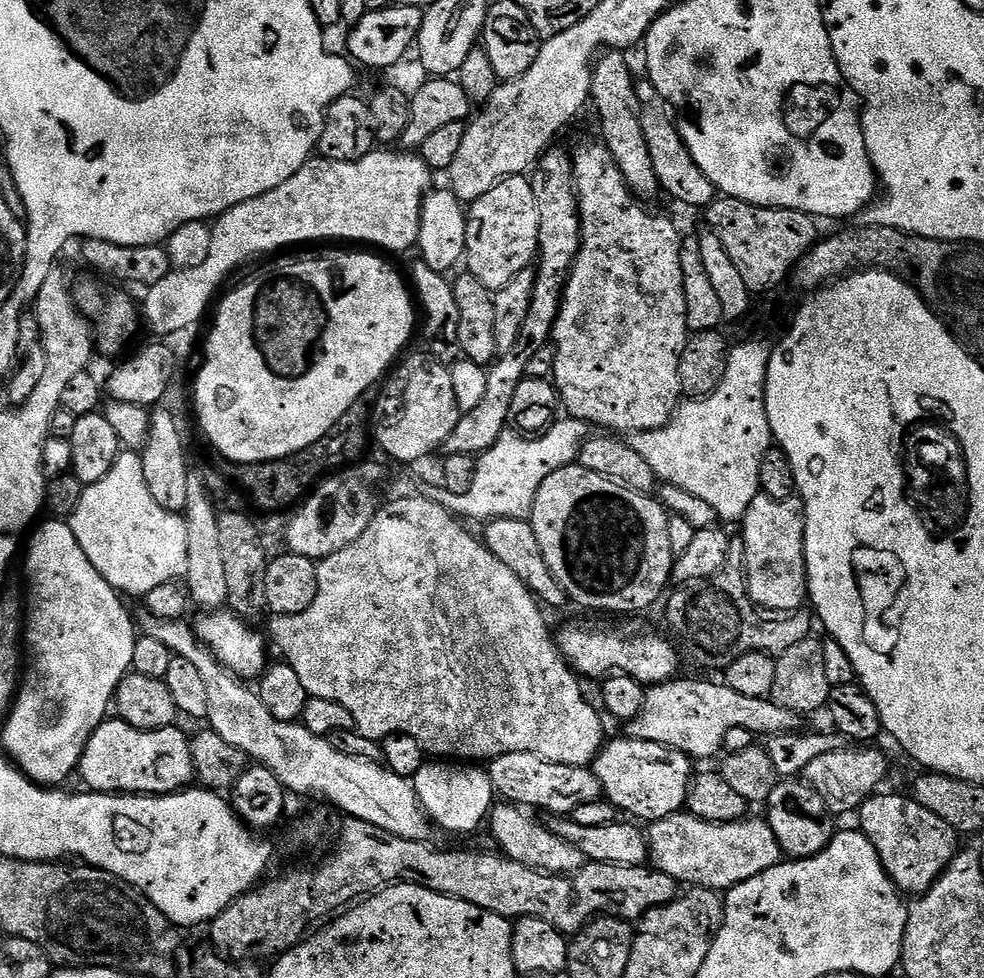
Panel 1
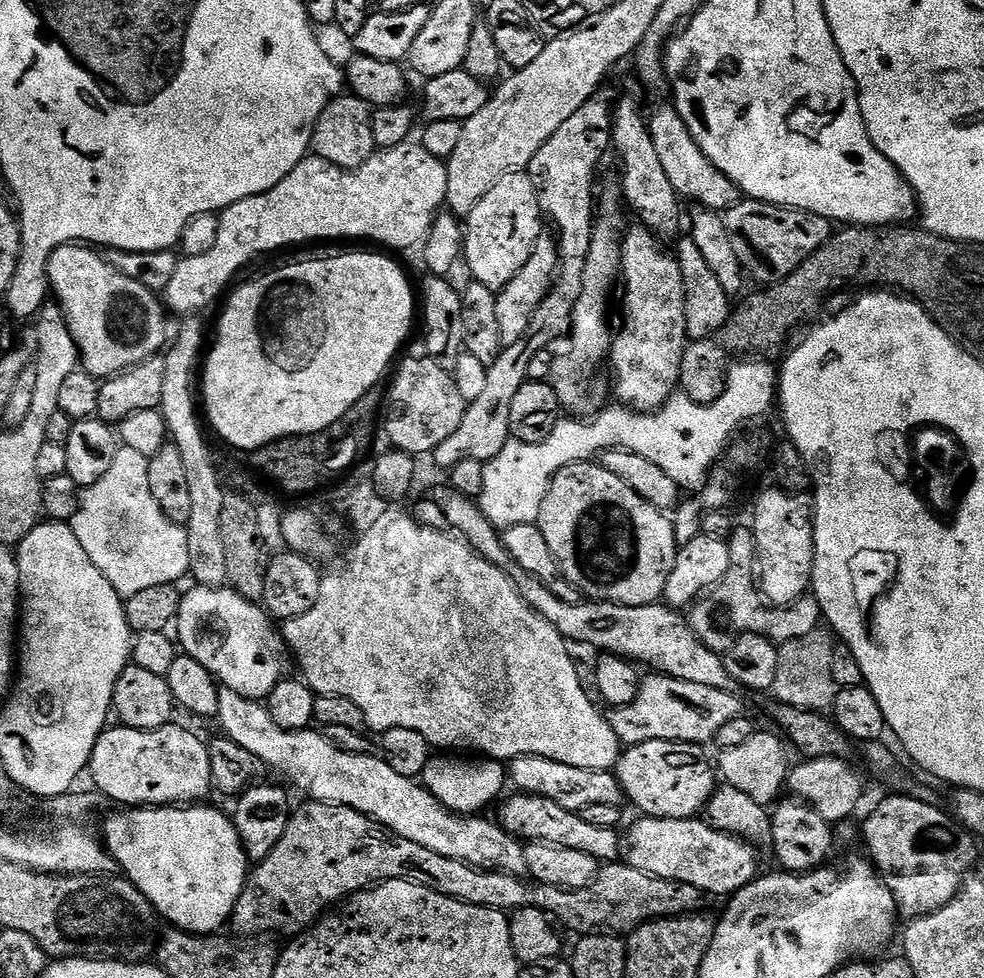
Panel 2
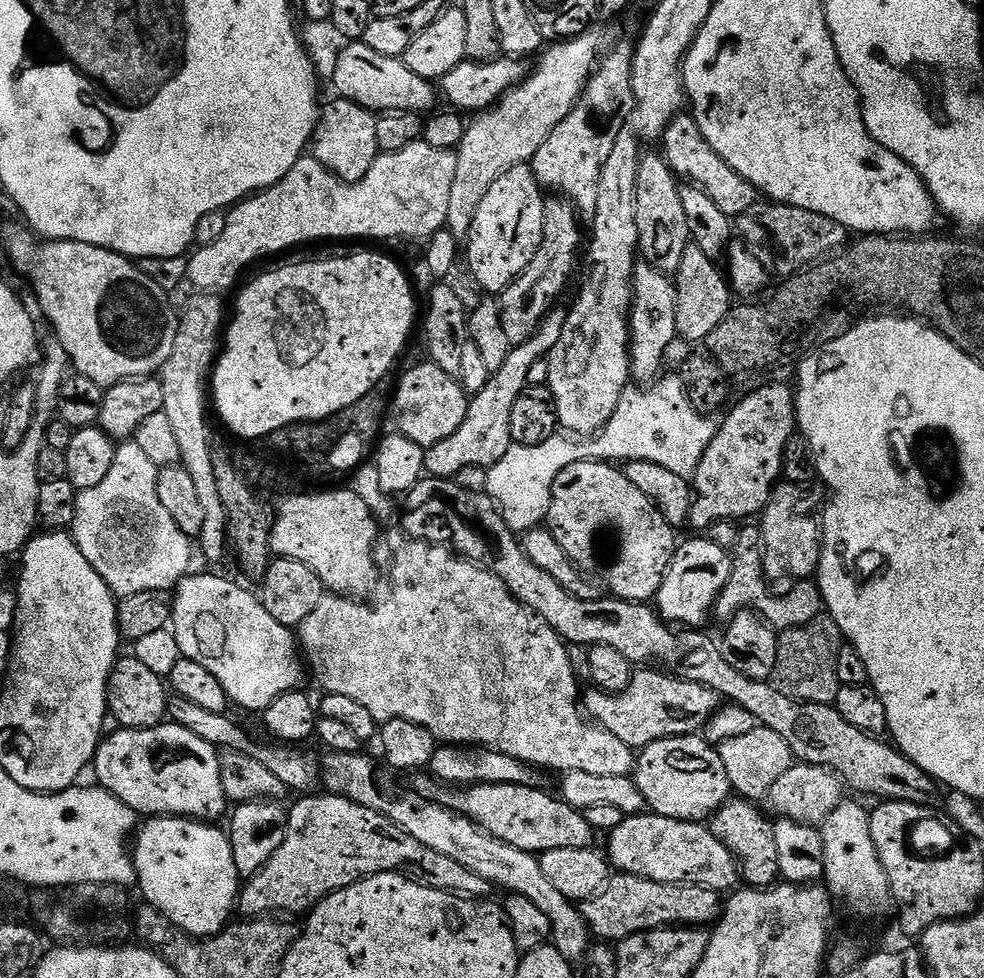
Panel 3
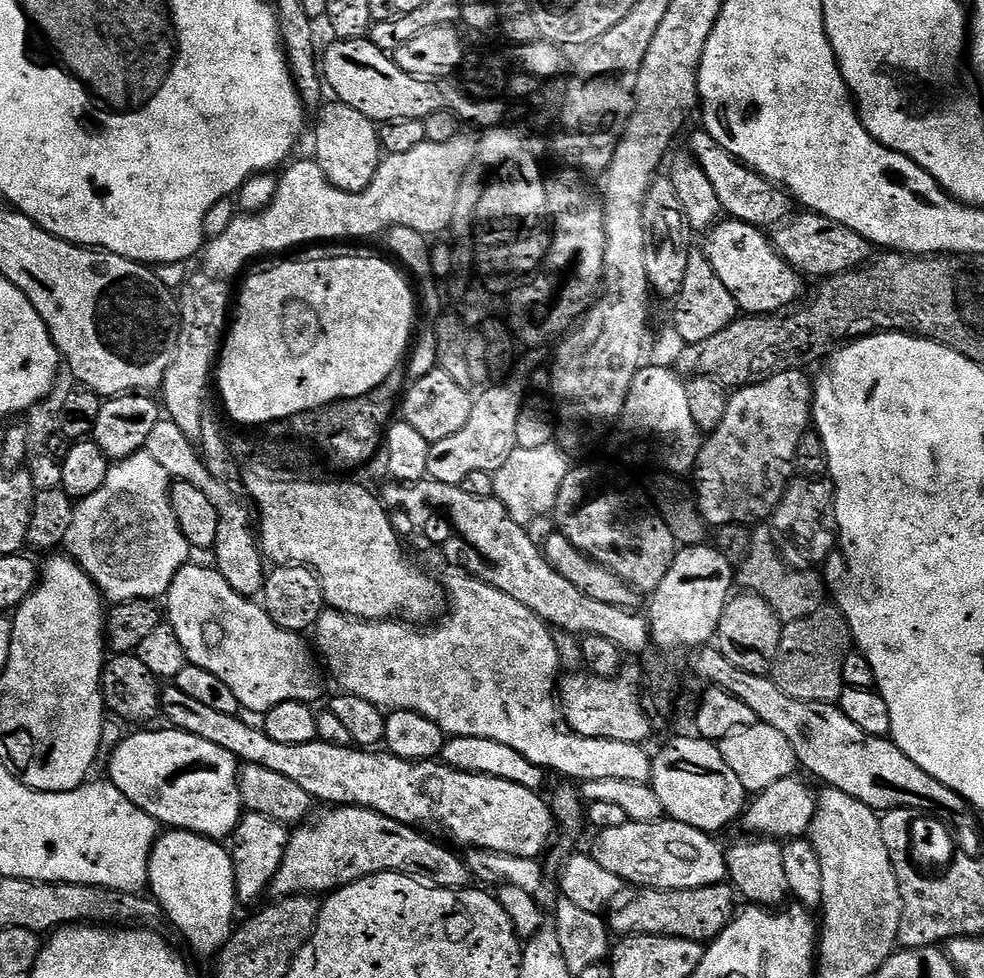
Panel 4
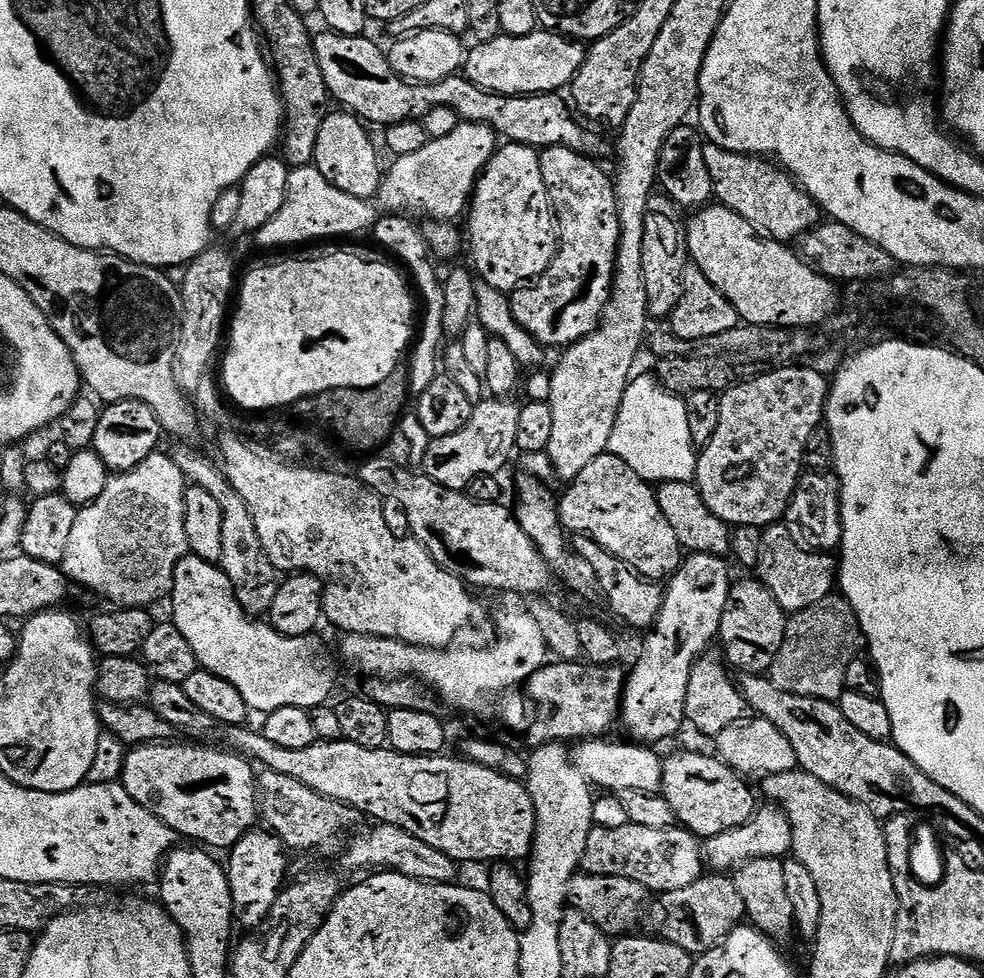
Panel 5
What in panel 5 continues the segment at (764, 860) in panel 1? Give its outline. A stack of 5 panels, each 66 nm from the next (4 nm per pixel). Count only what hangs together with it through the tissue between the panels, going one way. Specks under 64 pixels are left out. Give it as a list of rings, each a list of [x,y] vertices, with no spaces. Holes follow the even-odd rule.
[[[623,824],[617,828],[593,827],[590,838],[586,838],[586,850],[582,861],[583,871],[614,878],[630,878],[647,888],[649,893],[663,894],[670,890],[682,890],[682,886],[690,886],[690,882],[699,880],[706,872],[706,861],[701,841],[693,832],[683,826],[673,826],[666,830],[654,830],[650,826]]]

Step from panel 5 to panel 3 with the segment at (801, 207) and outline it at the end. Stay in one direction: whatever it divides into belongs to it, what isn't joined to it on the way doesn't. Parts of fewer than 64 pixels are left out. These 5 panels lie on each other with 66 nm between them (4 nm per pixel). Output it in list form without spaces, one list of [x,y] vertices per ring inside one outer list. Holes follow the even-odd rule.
[[[681,114],[672,119],[670,126],[666,126],[664,131],[663,144],[662,155],[668,167],[676,173],[677,177],[684,179],[685,176],[688,179],[685,181],[689,185],[702,189],[710,198],[710,202],[714,202],[714,206],[722,210],[722,214],[739,218],[753,211],[752,207],[758,199],[756,187],[746,182],[742,174],[726,166],[726,162],[718,158],[718,154],[714,154],[714,150],[702,138],[696,125],[696,119],[691,114]]]

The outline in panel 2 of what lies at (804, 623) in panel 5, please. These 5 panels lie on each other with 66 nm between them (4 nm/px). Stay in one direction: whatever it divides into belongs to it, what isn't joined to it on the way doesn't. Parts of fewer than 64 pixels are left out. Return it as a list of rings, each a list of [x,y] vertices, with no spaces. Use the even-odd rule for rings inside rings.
[[[821,626],[803,638],[794,638],[779,645],[778,666],[774,674],[774,686],[770,689],[771,695],[776,695],[775,699],[779,703],[798,708],[801,712],[823,713],[831,709],[838,691],[832,662],[836,643],[833,633]]]

